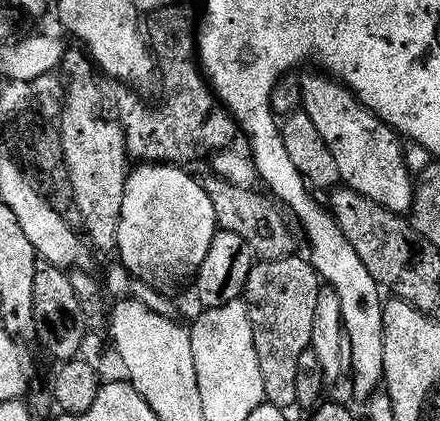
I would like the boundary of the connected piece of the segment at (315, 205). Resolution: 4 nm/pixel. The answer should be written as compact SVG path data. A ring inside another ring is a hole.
M275 127L271 137L275 140L275 145L255 145L249 150L249 156L255 163L260 182L271 188L270 196L288 214L291 212L299 220L299 225L303 228L304 235L307 236L307 245L311 248L311 254L309 254L311 266L318 271L320 282L331 288L337 295L337 299L341 299L343 331L349 337L352 348L349 373L355 378L351 381L351 389L355 392L357 400L367 403L380 392L384 384L384 290L373 279L373 275L369 275L365 263L361 263L361 258L357 256L357 251L353 251L353 245L349 243L349 239L345 239L345 233L341 231L341 227L337 227L335 216L325 208L324 202L322 205L317 198L311 197L315 195L309 188L307 180L301 175L301 171L297 171L297 167L293 167L289 159L289 151L285 151L282 128Z

